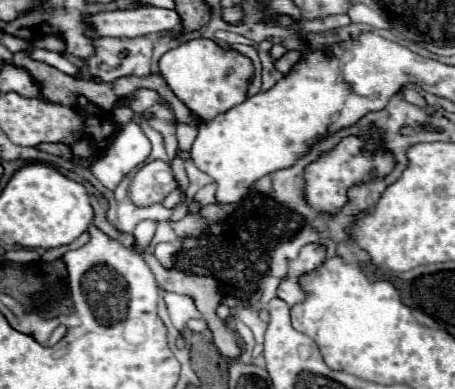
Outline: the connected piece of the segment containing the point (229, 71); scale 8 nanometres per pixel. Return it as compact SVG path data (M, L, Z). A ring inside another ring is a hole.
M196 38L186 44L180 44L174 50L168 50L160 58L160 74L174 90L174 94L196 114L202 122L212 120L220 110L226 110L226 102L244 102L248 80L254 74L252 62L234 52L222 50L216 42L206 38Z

